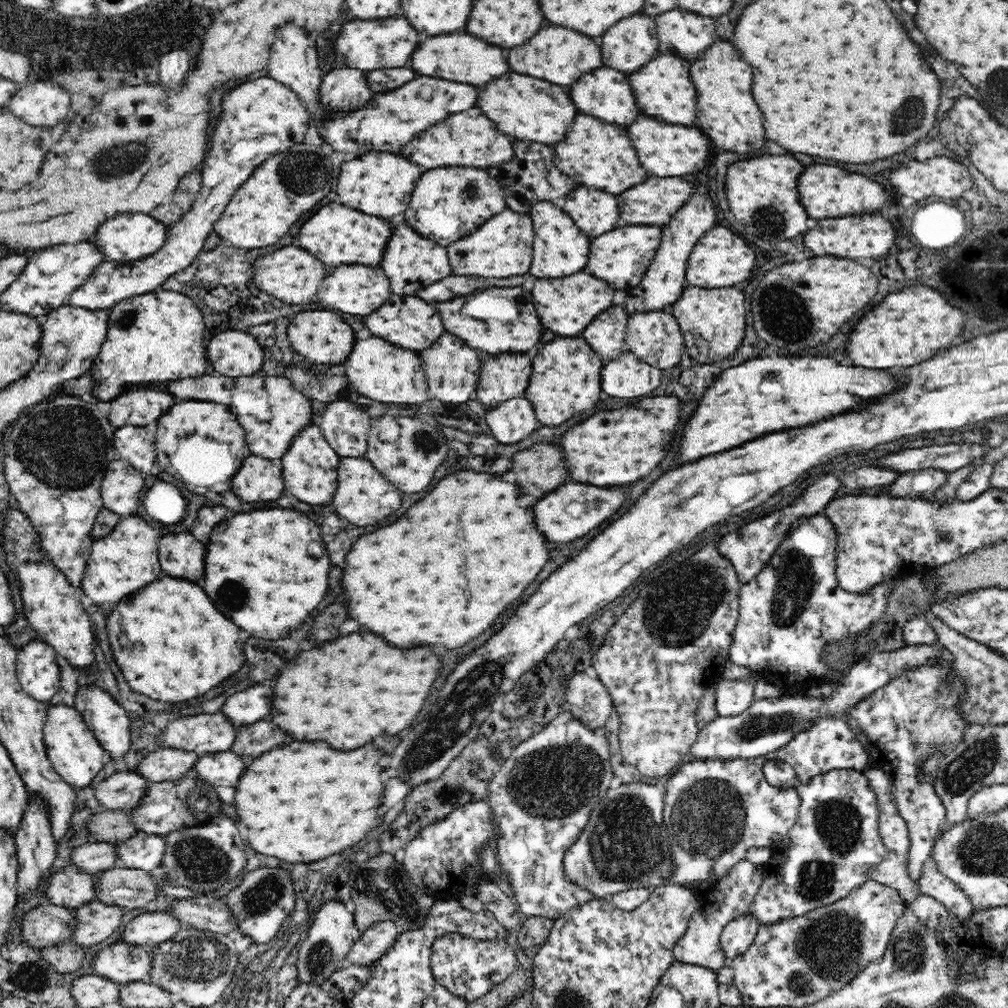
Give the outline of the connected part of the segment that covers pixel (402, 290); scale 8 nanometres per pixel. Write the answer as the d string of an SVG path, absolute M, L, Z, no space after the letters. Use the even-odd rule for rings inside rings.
M406 221L394 228L391 227L390 240L385 244L383 254L380 266L384 268L392 292L396 294L412 296L422 291L422 288L453 274L446 247L440 246L428 237L423 237Z

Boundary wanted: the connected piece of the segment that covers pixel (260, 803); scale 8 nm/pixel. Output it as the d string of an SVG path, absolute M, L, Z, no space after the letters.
M292 742L282 748L274 748L254 760L236 784L234 806L238 818L248 828L248 844L266 856L274 856L284 862L314 862L326 856L332 856L344 848L350 848L378 824L376 808L382 796L380 772L382 768L376 764L380 758L380 750L374 746L362 746L352 752L338 752L328 748L324 742L304 744Z

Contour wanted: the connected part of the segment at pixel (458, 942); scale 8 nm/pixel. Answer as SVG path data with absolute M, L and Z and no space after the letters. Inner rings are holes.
M448 935L436 940L432 947L431 970L436 980L468 1002L490 992L496 984L519 971L516 952L505 941L476 941L460 935Z

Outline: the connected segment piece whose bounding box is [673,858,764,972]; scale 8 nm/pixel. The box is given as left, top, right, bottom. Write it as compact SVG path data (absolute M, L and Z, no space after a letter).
M744 858L738 864L734 864L724 876L720 876L720 879L698 880L693 883L689 888L700 900L700 904L690 919L684 936L673 944L674 959L683 964L692 964L714 972L720 971L726 962L726 955L720 946L722 930L728 922L747 912L763 880L763 867Z

